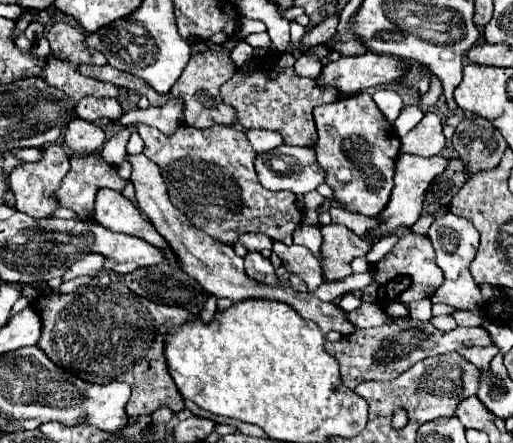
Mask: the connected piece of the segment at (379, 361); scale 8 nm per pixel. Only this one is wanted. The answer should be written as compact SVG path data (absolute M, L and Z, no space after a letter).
M396 320L392 324L384 324L378 328L366 328L356 330L350 336L344 336L340 342L326 342L326 350L330 356L334 356L340 362L342 382L346 388L354 390L358 384L366 380L378 380L388 382L398 378L398 374L406 372L414 362L438 356L456 350L458 346L492 346L492 336L486 328L474 326L474 328L456 328L450 332L442 332L434 328L432 324L424 324L418 320Z

